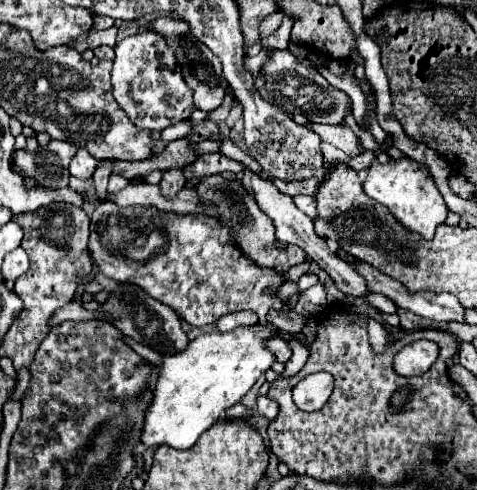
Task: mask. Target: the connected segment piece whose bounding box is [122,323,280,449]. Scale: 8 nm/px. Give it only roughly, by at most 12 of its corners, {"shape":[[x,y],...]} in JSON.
{"shape":[[274,325],[200,335],[156,363],[142,443],[190,449],[276,361]]}

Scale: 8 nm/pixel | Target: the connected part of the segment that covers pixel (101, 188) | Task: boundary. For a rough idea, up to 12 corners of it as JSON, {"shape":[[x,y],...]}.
{"shape":[[106,161],[93,175],[98,200],[107,194],[113,165]]}

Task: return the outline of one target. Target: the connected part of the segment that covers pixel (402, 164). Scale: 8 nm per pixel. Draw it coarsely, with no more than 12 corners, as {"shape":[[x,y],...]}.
{"shape":[[372,163],[364,191],[432,239],[448,207],[424,163]]}

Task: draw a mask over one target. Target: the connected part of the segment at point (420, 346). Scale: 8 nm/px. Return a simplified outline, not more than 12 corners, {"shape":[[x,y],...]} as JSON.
{"shape":[[432,341],[406,345],[392,361],[402,377],[424,375],[438,359]]}

